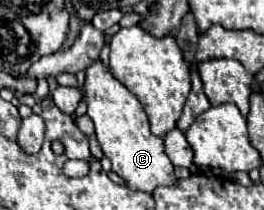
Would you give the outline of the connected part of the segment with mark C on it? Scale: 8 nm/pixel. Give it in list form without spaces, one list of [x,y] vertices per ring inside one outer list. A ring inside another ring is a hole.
[[[95,60],[89,68],[85,68],[85,82],[81,88],[83,102],[87,104],[87,116],[95,124],[95,134],[99,140],[99,146],[103,154],[111,160],[113,172],[119,174],[129,188],[153,192],[155,186],[173,186],[173,164],[163,152],[163,138],[155,136],[149,130],[147,114],[143,112],[141,102],[137,96],[119,82],[107,64],[101,60]]]

